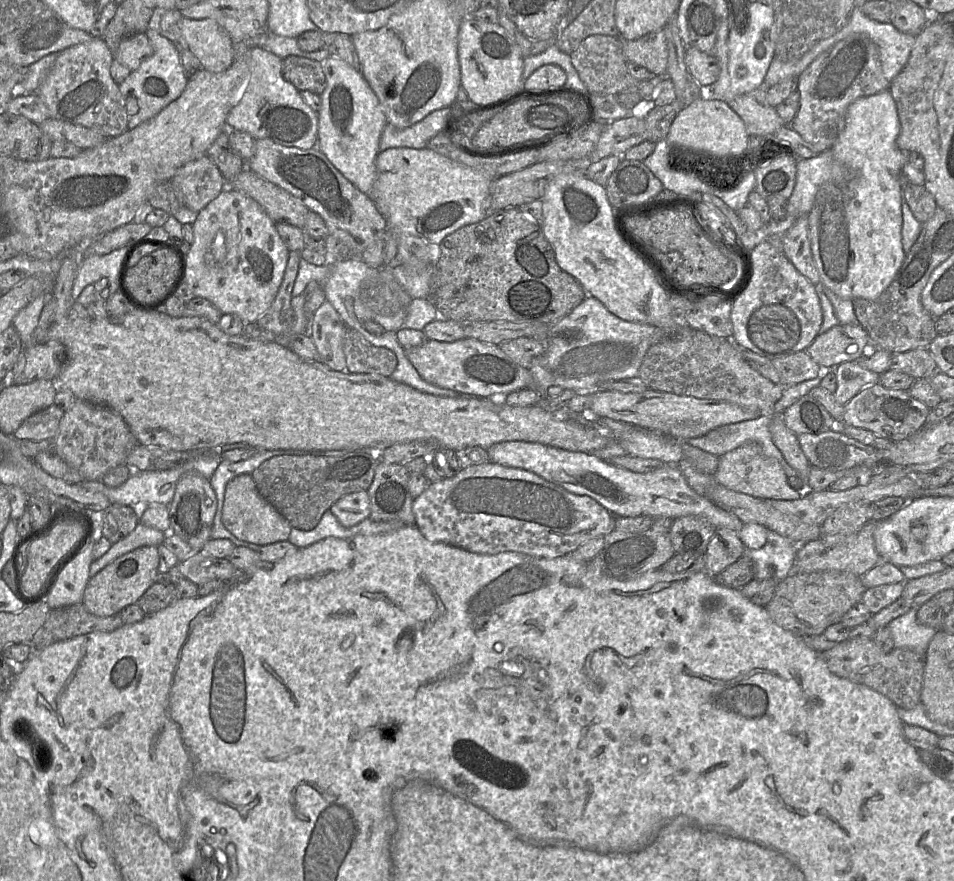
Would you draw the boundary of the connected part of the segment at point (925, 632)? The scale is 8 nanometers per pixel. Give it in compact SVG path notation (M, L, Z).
M911 608L888 625L895 647L909 649L925 657L929 643L938 630L920 625L917 612L918 608Z

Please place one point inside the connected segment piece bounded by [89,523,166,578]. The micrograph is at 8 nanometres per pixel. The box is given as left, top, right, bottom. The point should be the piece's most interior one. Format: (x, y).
(142, 535)

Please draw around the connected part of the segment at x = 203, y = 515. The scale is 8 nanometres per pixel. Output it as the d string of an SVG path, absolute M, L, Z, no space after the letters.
M200 474L183 476L176 485L173 500L168 505L170 533L186 542L193 553L200 553L204 545L212 539L211 530L217 512L217 498L208 479Z

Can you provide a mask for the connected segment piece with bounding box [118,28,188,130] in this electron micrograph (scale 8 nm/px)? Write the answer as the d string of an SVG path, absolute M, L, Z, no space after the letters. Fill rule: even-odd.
M147 28L145 34L152 46L153 53L118 85L125 100L129 97L138 100L139 112L129 117L128 130L132 130L153 118L167 105L176 100L185 90L188 82L181 64L180 48L153 29Z

